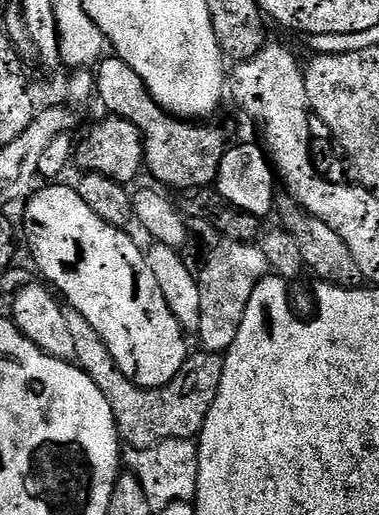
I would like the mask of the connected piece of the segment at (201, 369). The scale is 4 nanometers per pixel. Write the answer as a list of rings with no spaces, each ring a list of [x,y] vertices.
[[[64,308],[64,319],[76,346],[74,361],[100,387],[108,407],[112,407],[118,436],[131,450],[147,449],[168,439],[197,438],[208,419],[208,411],[218,394],[223,358],[216,353],[191,352],[186,361],[167,385],[158,389],[142,389],[129,381],[116,367],[108,347],[96,335],[96,327],[80,315],[80,311]]]

